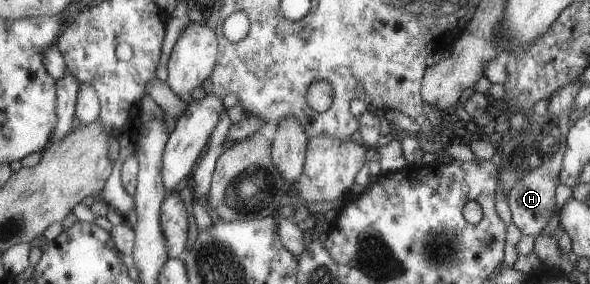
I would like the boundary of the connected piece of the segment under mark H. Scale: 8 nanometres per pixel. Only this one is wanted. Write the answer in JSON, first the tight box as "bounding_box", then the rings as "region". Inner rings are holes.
{"bounding_box":[507,139,564,236],"region":[[[564,139],[558,149],[542,157],[538,167],[535,167],[525,174],[522,179],[511,185],[507,191],[507,204],[511,211],[511,222],[518,227],[521,235],[537,236],[544,232],[544,228],[554,208],[554,189],[557,182],[554,180],[559,176],[561,159],[564,153]]]}

